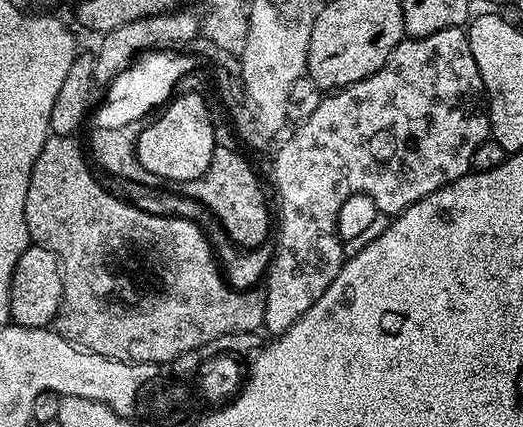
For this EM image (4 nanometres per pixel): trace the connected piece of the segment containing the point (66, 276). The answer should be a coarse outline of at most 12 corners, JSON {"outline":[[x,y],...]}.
{"outline":[[51,134],[31,243],[73,346],[166,362],[261,331],[195,222],[101,186]]}

